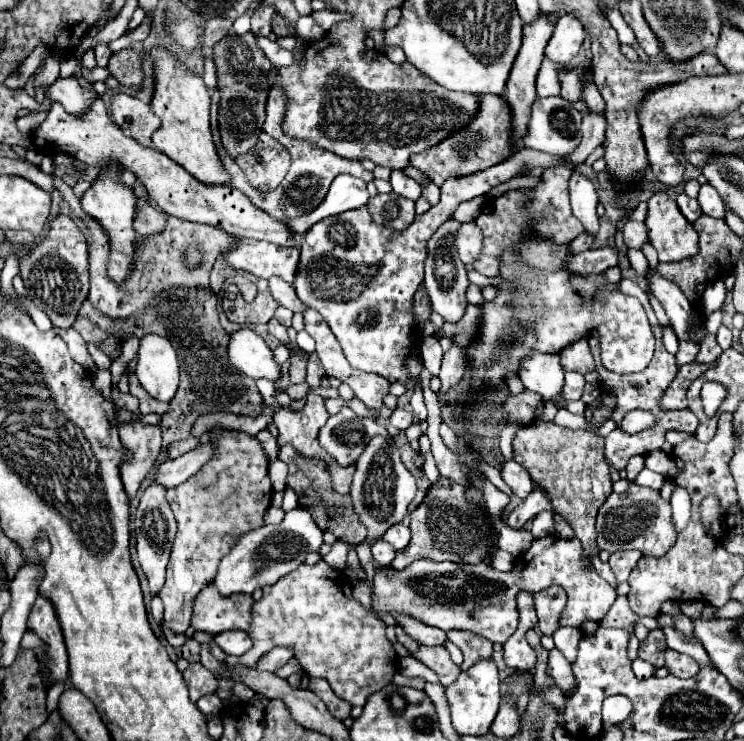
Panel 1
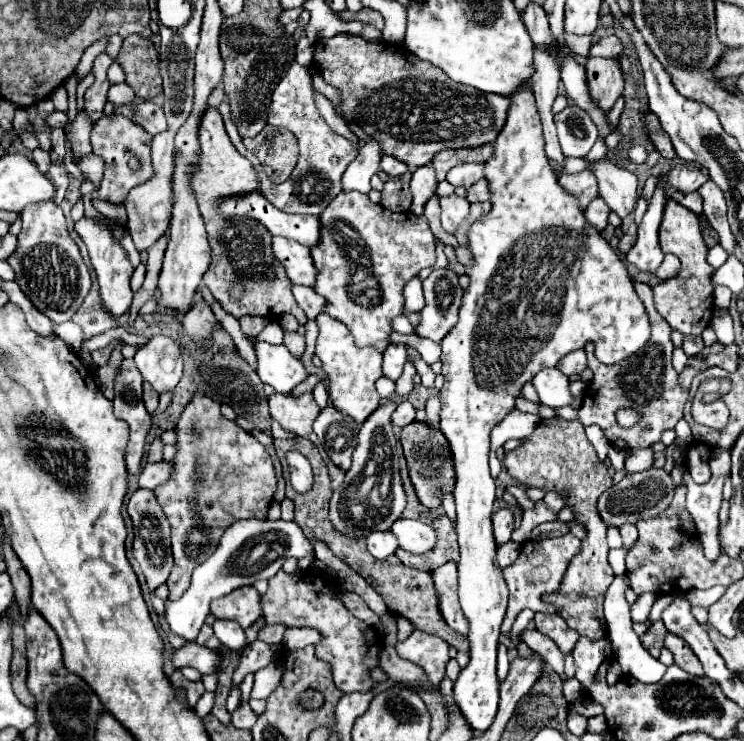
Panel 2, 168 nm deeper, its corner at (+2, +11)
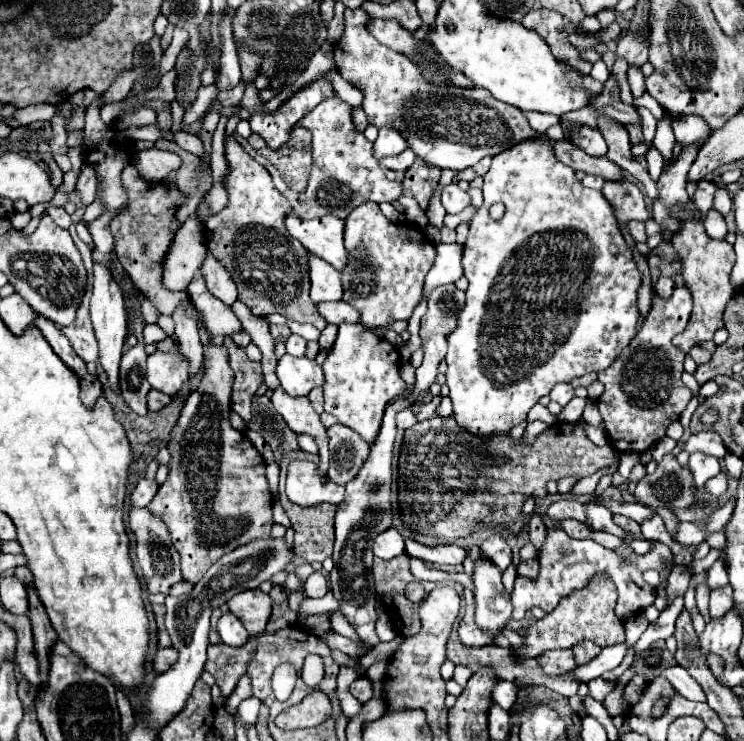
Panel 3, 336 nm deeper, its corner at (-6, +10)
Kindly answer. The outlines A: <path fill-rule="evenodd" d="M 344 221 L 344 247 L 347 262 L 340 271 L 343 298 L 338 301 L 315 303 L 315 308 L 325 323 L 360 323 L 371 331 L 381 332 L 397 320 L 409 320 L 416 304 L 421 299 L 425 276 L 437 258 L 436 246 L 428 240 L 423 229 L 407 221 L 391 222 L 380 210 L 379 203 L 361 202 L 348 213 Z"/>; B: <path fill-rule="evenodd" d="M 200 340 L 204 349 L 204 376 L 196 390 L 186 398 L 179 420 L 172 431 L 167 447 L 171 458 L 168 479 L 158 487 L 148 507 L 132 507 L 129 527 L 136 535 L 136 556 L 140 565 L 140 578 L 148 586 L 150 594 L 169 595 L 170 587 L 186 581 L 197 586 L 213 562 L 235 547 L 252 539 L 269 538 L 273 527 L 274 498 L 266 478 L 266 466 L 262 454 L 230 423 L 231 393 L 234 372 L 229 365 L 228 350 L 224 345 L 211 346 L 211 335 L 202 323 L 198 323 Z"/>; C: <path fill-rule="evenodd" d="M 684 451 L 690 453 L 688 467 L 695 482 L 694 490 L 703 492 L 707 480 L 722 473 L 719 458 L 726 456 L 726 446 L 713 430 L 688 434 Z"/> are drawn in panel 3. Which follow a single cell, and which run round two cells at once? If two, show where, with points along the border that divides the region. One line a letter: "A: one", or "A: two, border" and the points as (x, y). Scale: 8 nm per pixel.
A: two, border (341, 300), (348, 303), (356, 311), (359, 322)
B: two, border (146, 507), (153, 511), (167, 525), (171, 543), (179, 554), (180, 573), (183, 580)
C: two, border (690, 453), (699, 451), (718, 458)

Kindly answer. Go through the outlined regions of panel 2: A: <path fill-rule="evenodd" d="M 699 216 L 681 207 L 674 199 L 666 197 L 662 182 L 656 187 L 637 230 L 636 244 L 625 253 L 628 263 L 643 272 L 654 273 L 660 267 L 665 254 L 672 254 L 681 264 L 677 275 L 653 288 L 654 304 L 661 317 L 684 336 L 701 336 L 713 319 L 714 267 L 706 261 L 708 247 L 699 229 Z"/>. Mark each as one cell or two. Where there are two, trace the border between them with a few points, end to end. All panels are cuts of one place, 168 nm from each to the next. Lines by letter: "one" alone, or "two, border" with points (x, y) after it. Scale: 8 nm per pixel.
A: two, border (668, 197), (664, 203), (663, 215), (658, 230), (658, 242), (664, 254)

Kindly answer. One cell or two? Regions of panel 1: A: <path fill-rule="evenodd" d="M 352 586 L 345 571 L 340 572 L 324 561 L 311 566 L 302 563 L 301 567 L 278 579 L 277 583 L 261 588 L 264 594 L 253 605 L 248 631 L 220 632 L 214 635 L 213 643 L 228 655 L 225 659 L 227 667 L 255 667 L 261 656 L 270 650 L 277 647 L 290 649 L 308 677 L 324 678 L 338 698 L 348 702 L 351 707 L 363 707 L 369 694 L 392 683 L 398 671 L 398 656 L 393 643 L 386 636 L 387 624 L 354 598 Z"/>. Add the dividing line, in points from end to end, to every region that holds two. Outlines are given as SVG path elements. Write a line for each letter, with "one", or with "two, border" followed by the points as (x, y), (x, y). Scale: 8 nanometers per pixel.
A: two, border (247, 631), (246, 633), (252, 642), (249, 648), (240, 655), (228, 655)

